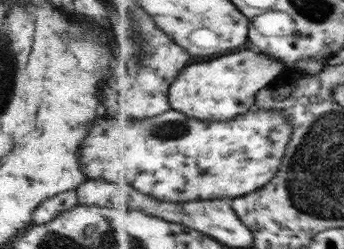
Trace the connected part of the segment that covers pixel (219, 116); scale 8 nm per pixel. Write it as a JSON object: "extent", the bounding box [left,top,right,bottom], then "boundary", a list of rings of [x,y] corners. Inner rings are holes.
{"extent":[169,50,286,121],"boundary":[[[241,50],[240,53],[224,55],[214,61],[190,65],[169,87],[172,110],[202,121],[230,121],[250,111],[257,103],[260,91],[272,85],[286,67],[285,63],[271,60],[266,54],[259,54],[258,50]]]}

